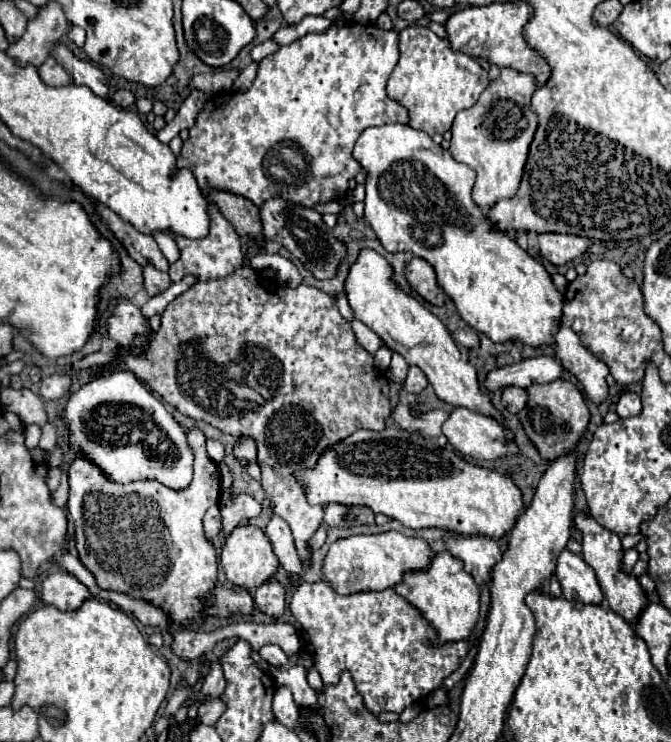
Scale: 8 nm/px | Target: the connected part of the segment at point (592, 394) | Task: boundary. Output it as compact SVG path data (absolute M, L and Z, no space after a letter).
M565 325L559 327L559 331L553 337L553 351L555 357L563 363L563 367L583 383L591 401L601 403L607 397L605 377L609 373L609 367L581 345L573 329Z

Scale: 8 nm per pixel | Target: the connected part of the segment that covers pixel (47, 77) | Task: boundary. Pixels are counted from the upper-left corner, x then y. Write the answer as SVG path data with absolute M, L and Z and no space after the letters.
M49 57L39 67L39 77L49 87L61 87L61 85L69 85L71 83L71 77L65 73L65 69L53 57Z

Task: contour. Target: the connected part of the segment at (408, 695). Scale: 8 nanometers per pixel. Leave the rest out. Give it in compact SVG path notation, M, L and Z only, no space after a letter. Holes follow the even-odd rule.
M327 581L303 583L291 599L291 611L301 625L305 649L309 641L309 655L313 657L315 667L321 673L323 681L327 685L337 683L339 673L343 669L349 669L367 709L373 711L375 715L383 711L401 713L405 707L427 697L431 691L441 687L443 679L449 677L449 673L453 673L459 667L459 663L467 657L469 651L469 645L465 645L463 641L459 641L457 645L433 647L431 645L433 633L429 633L429 625L425 625L425 619L417 613L417 609L413 609L403 597L399 597L395 589L339 595ZM363 613L369 617L369 621L363 621Z

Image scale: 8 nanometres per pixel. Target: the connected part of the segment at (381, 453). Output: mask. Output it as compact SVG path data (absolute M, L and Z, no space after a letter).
M385 427L383 431L359 429L345 441L327 447L319 455L315 467L297 469L295 479L303 485L307 503L311 505L365 505L373 513L383 513L389 519L397 519L409 529L439 527L459 535L487 535L499 539L515 525L515 519L523 507L521 491L507 475L471 465L463 461L449 445L441 449L435 439L409 433L401 427Z

